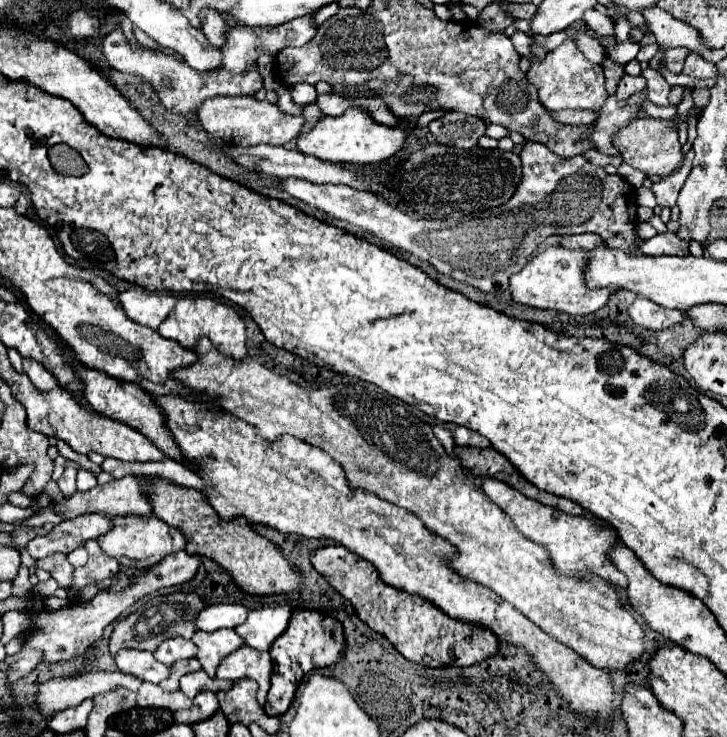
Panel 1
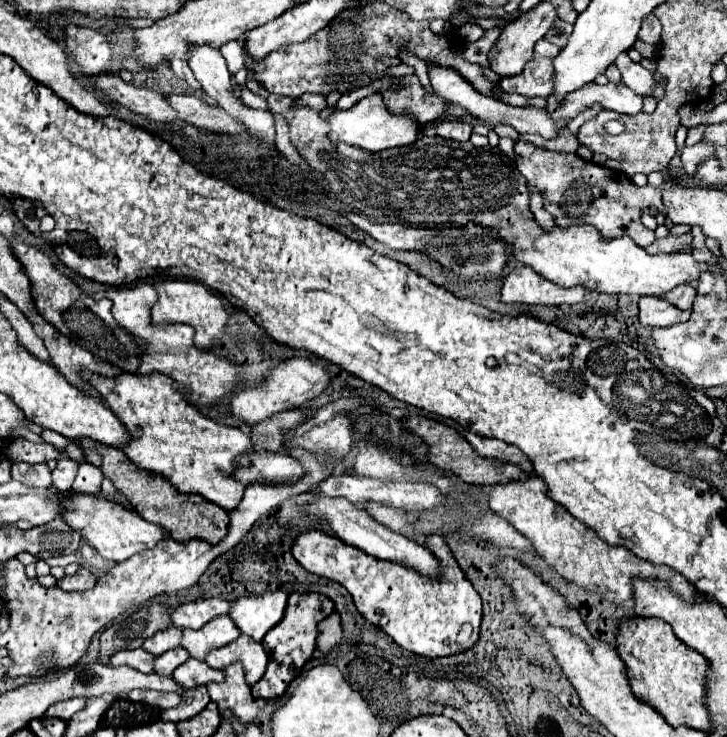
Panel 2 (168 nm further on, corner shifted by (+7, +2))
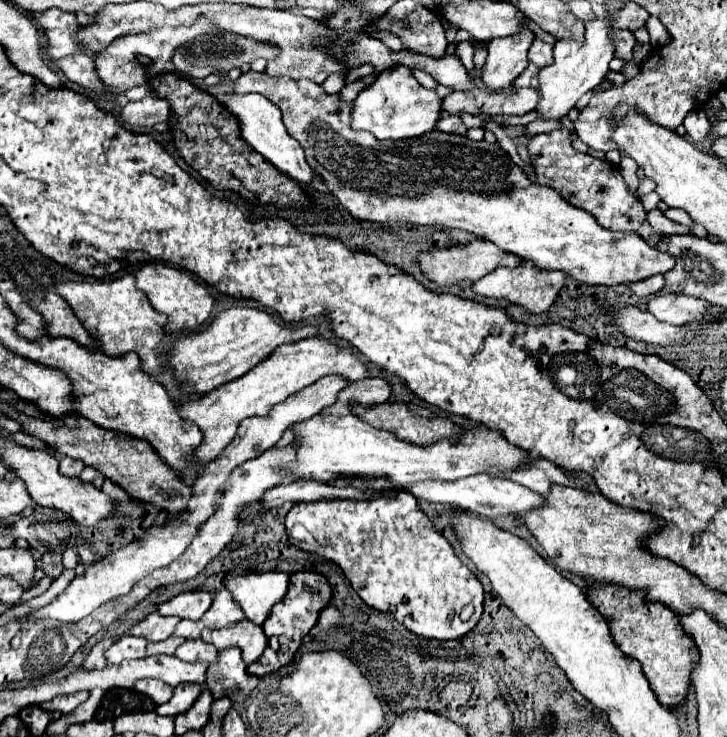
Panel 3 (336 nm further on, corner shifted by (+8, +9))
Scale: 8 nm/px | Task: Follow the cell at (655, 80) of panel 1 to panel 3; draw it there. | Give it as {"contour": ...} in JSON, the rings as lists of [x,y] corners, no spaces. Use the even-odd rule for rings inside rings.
{"contour":[[[616,31],[614,35],[616,35],[614,37],[616,39],[616,53],[614,53],[614,57],[622,59],[626,63],[632,63],[632,47],[636,45],[634,35],[630,31]]]}

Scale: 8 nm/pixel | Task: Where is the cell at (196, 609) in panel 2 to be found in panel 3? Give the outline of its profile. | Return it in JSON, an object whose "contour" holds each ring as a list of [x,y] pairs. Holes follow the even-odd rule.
{"contour":[[[186,591],[158,607],[160,615],[176,615],[180,619],[198,621],[212,605],[214,595],[208,591]]]}

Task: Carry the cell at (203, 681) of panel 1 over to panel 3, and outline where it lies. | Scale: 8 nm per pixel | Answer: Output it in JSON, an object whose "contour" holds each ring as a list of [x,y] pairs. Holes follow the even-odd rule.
{"contour":[[[194,639],[194,641],[184,641],[176,649],[176,657],[182,659],[182,661],[188,661],[188,663],[202,661],[202,663],[212,665],[216,661],[216,657],[218,657],[218,651],[210,643],[204,643],[202,639]]]}

